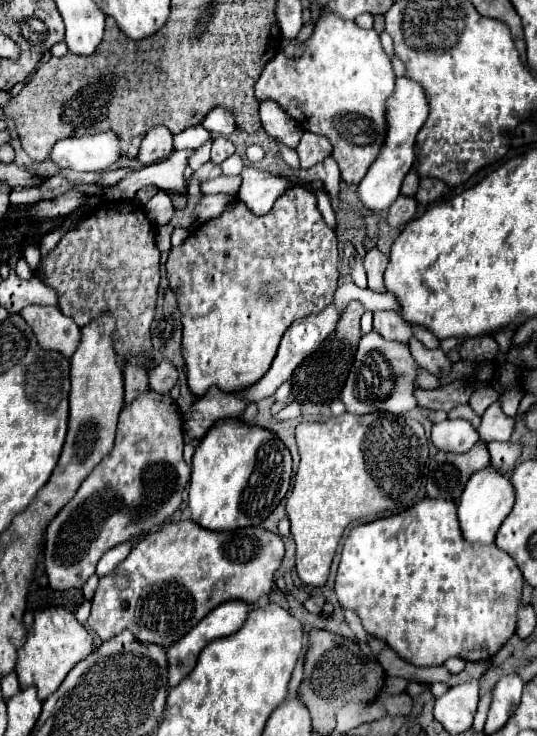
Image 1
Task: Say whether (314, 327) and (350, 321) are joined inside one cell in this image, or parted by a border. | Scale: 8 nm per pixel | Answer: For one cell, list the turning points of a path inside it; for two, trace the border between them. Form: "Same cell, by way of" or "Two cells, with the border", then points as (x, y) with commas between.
Two cells, with the border (290, 380), (298, 365), (312, 355), (312, 353), (315, 353), (321, 347), (321, 344), (334, 332), (342, 311)

